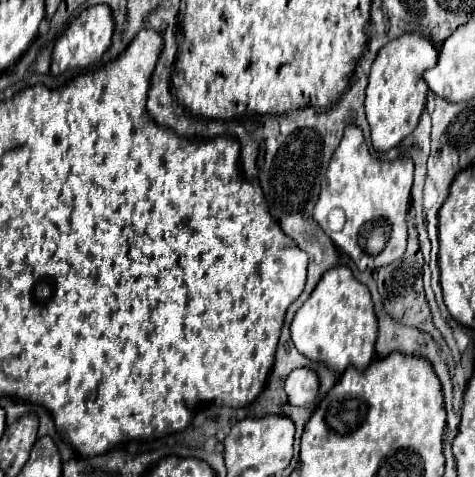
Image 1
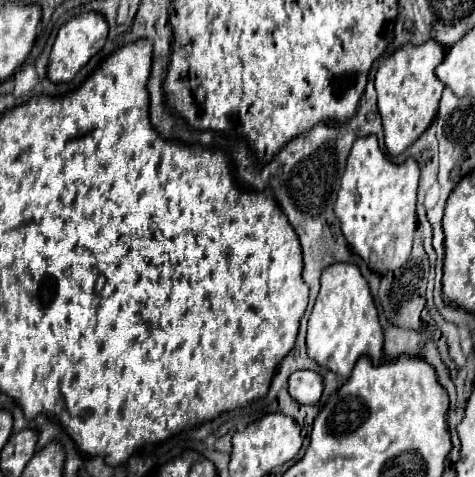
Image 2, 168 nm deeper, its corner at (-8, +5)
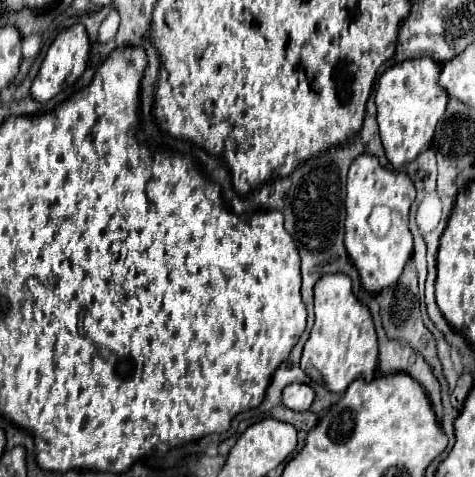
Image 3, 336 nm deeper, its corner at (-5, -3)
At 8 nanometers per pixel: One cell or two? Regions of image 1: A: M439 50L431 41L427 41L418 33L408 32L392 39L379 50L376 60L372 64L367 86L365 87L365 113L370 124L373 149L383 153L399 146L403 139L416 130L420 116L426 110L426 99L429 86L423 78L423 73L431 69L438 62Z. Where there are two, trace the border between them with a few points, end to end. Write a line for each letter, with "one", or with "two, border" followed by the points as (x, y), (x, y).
A: one

